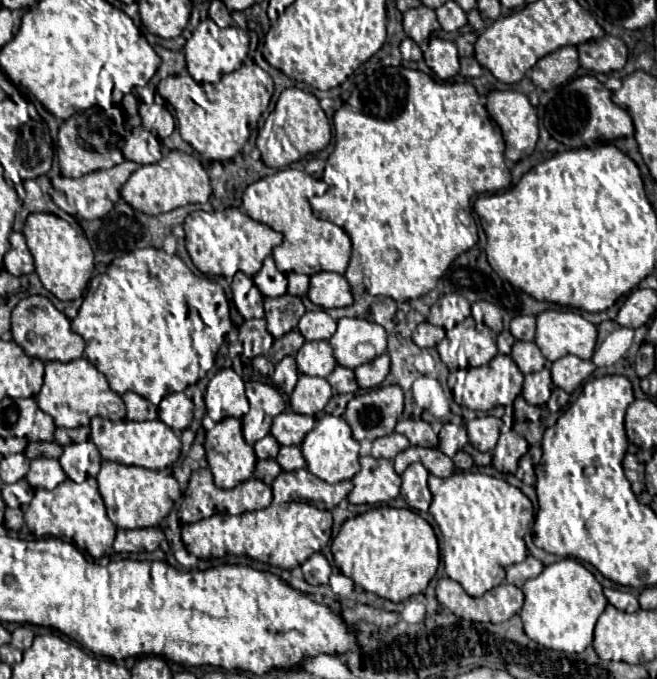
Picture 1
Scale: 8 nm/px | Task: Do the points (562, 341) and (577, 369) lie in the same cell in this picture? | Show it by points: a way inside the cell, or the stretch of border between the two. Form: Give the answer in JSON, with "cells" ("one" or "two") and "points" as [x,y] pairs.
{"cells":"two","points":[[548,364],[567,354],[574,354],[585,360],[591,359]]}

